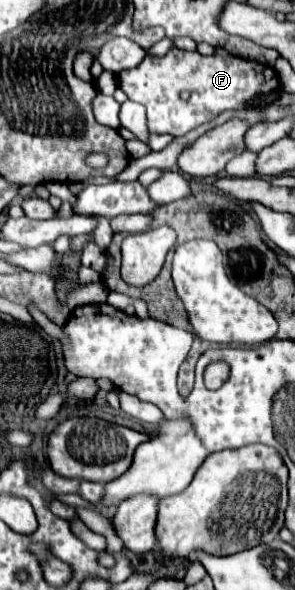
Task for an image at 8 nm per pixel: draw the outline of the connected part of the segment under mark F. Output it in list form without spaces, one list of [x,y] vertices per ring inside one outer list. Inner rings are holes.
[[[171,48],[161,58],[147,54],[139,66],[121,70],[117,78],[119,88],[129,96],[129,100],[147,108],[149,132],[171,136],[185,136],[193,128],[215,120],[225,110],[245,108],[251,100],[259,102],[267,94],[267,88],[269,92],[279,90],[279,78],[275,78],[273,68],[267,72],[267,66],[229,54],[223,48],[217,48],[213,56],[179,48]],[[181,92],[189,92],[189,100],[181,100]]]

